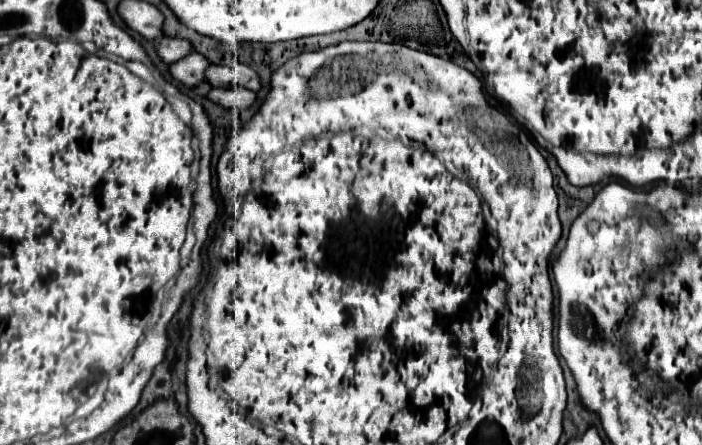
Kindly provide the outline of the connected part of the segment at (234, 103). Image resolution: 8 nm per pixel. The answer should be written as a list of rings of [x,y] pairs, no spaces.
[[[213,88],[207,98],[225,108],[243,108],[243,110],[251,108],[257,102],[257,94],[247,88]]]

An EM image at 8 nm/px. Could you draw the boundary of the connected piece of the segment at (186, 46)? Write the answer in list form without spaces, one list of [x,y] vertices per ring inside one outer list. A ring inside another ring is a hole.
[[[161,36],[155,40],[157,42],[157,52],[163,58],[163,62],[173,64],[177,62],[177,58],[185,58],[187,54],[195,52],[189,40],[183,38],[169,38],[169,36]]]

